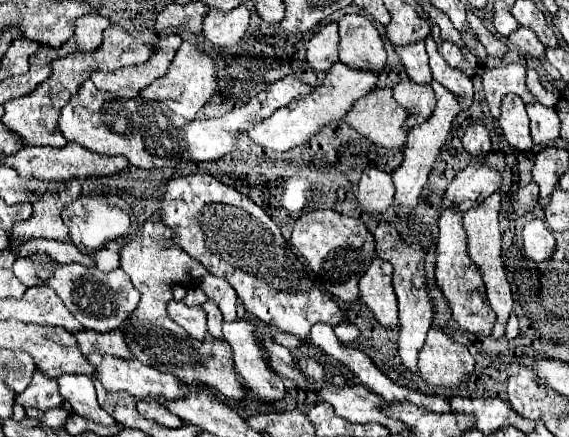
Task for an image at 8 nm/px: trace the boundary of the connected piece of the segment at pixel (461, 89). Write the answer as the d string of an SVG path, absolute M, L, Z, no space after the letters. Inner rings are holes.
M431 35L425 39L425 43L427 43L427 55L429 55L429 65L431 65L431 71L433 71L433 79L443 83L443 87L447 87L449 91L453 91L461 97L473 99L473 83L471 83L469 75L463 73L461 69L453 69L445 63L445 59L439 55L437 43L433 41Z

